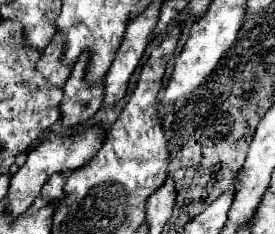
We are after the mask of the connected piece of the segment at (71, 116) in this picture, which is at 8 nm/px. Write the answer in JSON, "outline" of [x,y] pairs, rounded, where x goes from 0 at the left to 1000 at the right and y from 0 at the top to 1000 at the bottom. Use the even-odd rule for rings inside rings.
{"outline":[[[316,226],[273,261],[265,303],[229,372],[229,432],[215,449],[222,466],[222,517],[229,543],[273,543],[309,526],[324,500],[338,500],[367,466],[367,423],[375,423],[375,355],[316,363],[309,355],[309,269],[316,269]]]}

